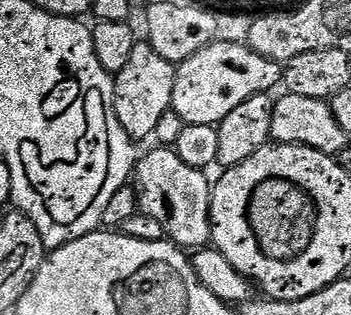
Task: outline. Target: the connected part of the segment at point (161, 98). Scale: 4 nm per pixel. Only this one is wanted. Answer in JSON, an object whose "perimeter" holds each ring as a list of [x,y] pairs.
{"perimeter":[[[139,40],[131,48],[131,60],[113,78],[113,111],[127,136],[134,140],[153,138],[155,127],[172,107],[177,66],[163,60],[148,40]]]}

